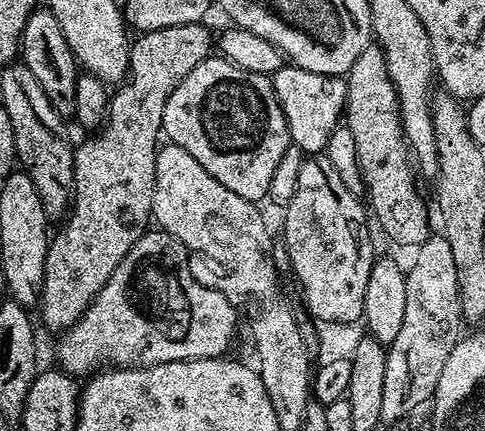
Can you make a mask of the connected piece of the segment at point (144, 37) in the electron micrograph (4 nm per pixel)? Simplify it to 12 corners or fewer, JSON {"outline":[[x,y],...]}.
{"outline":[[204,23],[142,32],[94,140],[39,297],[71,327],[153,215],[167,98]]}

